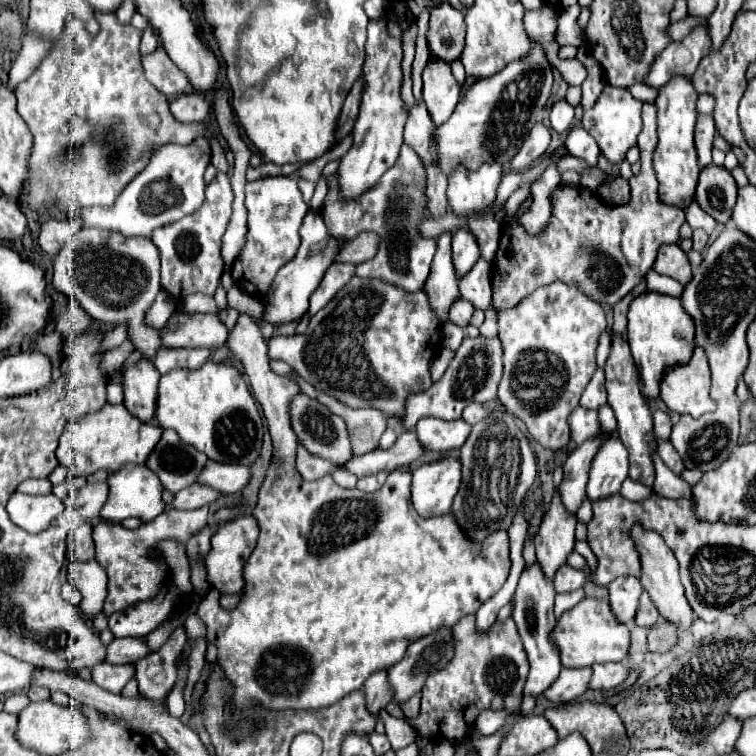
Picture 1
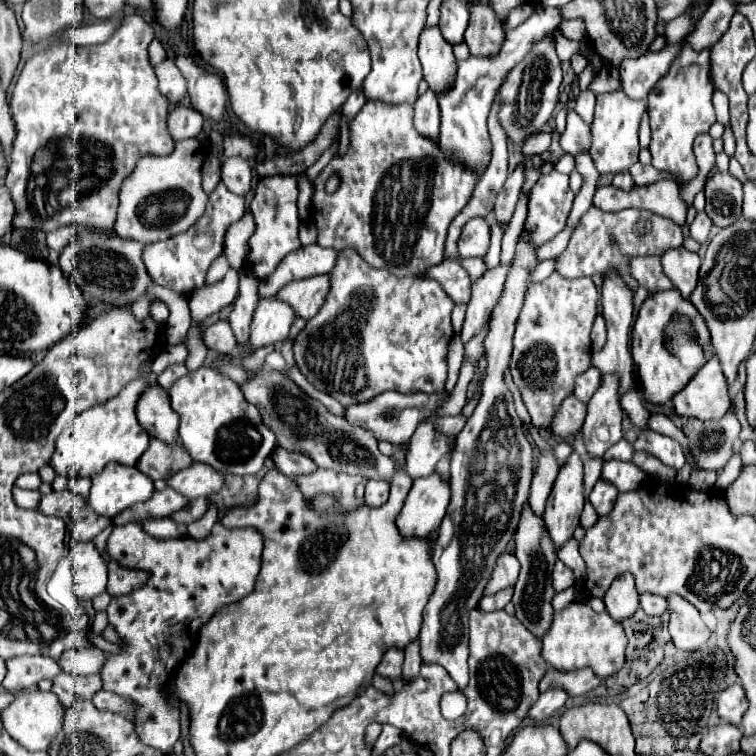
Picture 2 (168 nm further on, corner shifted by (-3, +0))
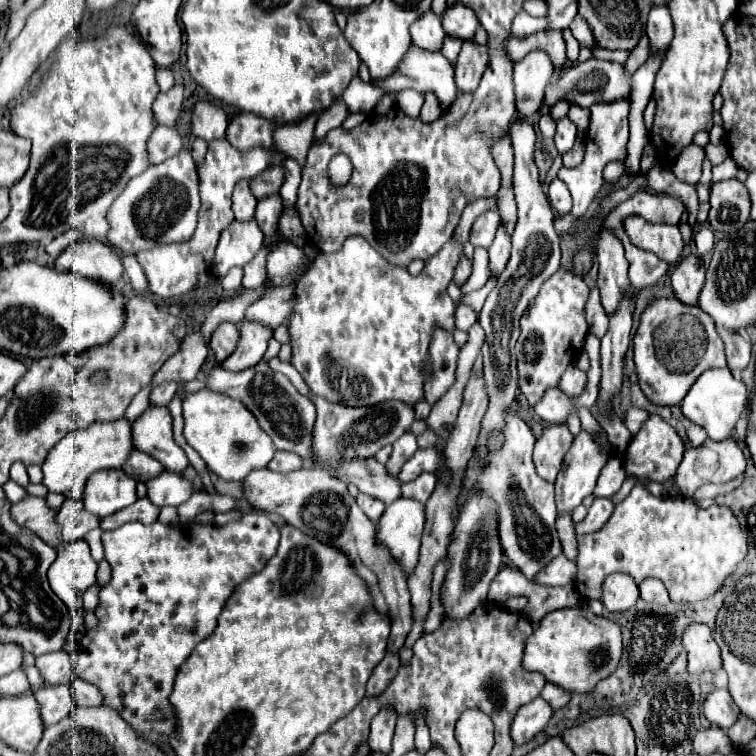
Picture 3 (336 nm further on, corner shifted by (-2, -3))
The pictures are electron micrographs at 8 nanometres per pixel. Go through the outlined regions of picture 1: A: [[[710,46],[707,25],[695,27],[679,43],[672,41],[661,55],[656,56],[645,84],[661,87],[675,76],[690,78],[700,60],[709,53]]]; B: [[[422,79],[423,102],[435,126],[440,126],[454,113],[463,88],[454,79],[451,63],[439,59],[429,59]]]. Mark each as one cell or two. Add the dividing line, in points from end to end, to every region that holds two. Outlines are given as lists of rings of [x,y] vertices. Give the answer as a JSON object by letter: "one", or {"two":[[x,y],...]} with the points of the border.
{"A":"one","B":"one"}

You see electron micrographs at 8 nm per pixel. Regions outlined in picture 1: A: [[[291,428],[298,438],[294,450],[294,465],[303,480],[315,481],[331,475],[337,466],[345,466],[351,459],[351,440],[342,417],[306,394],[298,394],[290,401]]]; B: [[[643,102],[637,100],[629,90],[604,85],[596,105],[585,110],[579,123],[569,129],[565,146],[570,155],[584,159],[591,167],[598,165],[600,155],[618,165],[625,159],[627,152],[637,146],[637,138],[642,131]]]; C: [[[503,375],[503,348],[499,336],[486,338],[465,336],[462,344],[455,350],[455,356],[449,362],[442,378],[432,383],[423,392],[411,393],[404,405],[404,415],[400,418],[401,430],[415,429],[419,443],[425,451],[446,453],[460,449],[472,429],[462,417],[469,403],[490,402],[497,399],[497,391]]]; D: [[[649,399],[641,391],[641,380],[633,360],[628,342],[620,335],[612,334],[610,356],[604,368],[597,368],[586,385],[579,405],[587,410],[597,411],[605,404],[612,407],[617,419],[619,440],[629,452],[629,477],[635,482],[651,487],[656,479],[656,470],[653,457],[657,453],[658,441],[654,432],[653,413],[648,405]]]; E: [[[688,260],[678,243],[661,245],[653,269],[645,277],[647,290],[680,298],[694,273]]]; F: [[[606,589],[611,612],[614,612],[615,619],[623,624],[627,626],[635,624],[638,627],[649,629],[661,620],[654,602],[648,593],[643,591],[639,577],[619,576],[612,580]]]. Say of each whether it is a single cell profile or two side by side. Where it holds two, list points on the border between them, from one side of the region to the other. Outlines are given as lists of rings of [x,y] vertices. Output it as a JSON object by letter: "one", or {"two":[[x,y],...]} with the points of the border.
{"A":{"two":[[298,444],[302,445],[312,454],[328,459],[334,467]]},"B":{"two":[[579,122],[593,138],[601,153]]},"C":{"two":[[460,418],[441,419],[425,416],[415,424],[415,428]]},"D":{"two":[[603,368],[604,386],[607,403]]},"E":{"two":[[652,269],[673,278],[683,285]]},"F":{"two":[[642,590],[638,598],[638,605],[632,620],[633,623]]}}

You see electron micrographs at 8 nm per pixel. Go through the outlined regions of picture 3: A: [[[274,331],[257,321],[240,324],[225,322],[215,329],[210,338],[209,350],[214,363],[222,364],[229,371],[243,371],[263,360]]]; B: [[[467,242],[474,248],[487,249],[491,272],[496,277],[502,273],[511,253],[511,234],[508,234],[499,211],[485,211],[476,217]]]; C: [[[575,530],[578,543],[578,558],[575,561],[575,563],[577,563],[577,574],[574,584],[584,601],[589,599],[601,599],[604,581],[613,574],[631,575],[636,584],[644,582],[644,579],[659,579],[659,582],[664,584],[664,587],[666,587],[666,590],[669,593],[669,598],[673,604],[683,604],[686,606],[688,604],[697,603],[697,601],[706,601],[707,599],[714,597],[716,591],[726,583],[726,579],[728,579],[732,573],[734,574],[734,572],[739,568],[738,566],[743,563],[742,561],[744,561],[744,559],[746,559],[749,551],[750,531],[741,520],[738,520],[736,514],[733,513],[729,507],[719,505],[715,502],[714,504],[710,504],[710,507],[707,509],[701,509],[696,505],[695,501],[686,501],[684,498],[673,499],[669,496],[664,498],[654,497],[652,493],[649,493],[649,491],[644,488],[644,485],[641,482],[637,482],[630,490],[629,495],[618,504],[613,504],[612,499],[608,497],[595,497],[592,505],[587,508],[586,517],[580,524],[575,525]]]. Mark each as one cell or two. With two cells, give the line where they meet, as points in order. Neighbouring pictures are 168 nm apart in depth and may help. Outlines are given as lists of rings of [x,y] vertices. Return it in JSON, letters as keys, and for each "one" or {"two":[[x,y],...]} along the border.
{"A":{"two":[[238,325],[238,342],[233,351],[220,363]]},"B":{"two":[[501,220],[496,228],[493,241],[487,249]]},"C":{"two":[[615,504],[610,517],[598,530],[577,536]]}}

